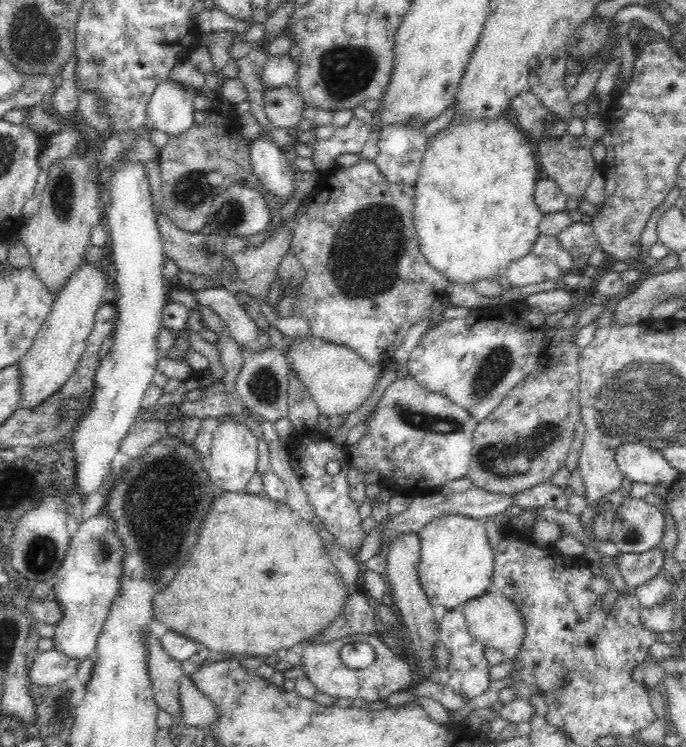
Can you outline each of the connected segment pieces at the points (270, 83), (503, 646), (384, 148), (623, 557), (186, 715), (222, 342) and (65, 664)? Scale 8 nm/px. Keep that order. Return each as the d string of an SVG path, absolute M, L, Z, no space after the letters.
M268 55L264 63L264 70L260 72L260 79L265 88L278 88L294 84L297 78L298 63L290 55Z
M488 590L482 596L468 600L462 609L472 638L488 648L500 650L504 659L513 660L517 656L516 652L520 650L520 644L524 640L525 628L520 609L514 601L502 593Z
M386 126L380 130L379 152L373 161L388 182L415 186L426 141L426 134L411 126Z
M657 548L641 554L619 553L616 556L619 558L618 569L622 573L627 590L634 592L635 588L646 584L654 575L660 574L666 555L667 552Z
M183 674L180 682L180 722L208 731L209 726L217 719L214 703L196 688L191 675Z
M226 325L223 326L223 330L219 336L220 338L216 346L220 352L220 361L225 369L225 374L222 378L225 385L224 392L227 394L235 394L235 379L240 372L246 357L238 343L231 337L230 331Z
M58 649L39 651L34 658L29 659L27 676L34 685L49 687L60 684L77 674L81 661Z

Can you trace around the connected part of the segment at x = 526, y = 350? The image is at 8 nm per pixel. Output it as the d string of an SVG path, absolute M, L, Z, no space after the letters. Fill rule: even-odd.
M510 302L500 308L472 311L468 318L442 321L436 327L428 328L412 350L406 364L407 374L424 390L439 392L480 423L503 402L520 380L544 365L548 354L545 337L550 331L546 320L542 310L530 308L526 302Z

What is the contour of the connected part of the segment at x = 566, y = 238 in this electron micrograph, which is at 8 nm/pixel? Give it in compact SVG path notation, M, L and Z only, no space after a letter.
M582 221L571 223L562 232L559 232L556 237L562 248L567 250L582 268L586 267L588 257L599 246L592 225L585 224Z

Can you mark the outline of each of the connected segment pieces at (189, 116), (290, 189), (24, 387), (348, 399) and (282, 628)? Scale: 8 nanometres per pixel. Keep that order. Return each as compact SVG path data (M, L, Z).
M171 80L161 83L147 104L149 126L170 137L184 134L194 124L194 98L200 93L192 86Z
M263 128L261 136L251 141L249 155L254 174L265 190L279 200L279 206L283 206L294 196L296 182L290 162L286 159L285 152L282 152L283 148L278 147L264 134L269 130L270 128Z
M84 262L80 269L71 274L65 288L55 297L52 310L36 334L32 348L16 362L21 382L18 409L34 409L43 404L72 376L84 354L88 336L92 334L96 310L104 304L103 296L108 284L106 274L89 262Z
M314 336L304 339L293 339L294 344L288 346L286 364L289 371L300 377L306 390L312 395L320 413L326 417L342 416L357 411L370 396L378 375L386 370L380 364L370 364L364 361L350 348L338 344L328 343Z
M221 491L215 498L206 520L202 520L200 536L188 562L180 566L168 588L153 596L153 618L168 630L204 644L211 652L273 661L276 650L292 648L327 627L342 612L352 590L344 584L312 524L304 522L287 503L246 492Z

